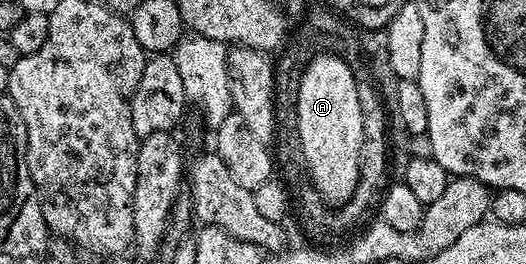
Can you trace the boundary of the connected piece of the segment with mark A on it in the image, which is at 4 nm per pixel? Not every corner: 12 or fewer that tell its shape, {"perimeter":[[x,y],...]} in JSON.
{"perimeter":[[317,55],[298,134],[324,202],[348,202],[364,143],[358,77]]}

